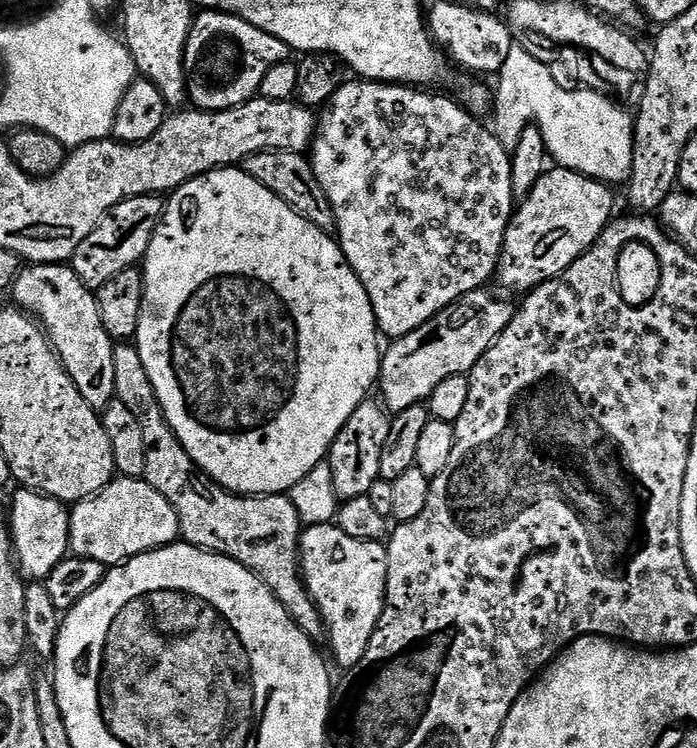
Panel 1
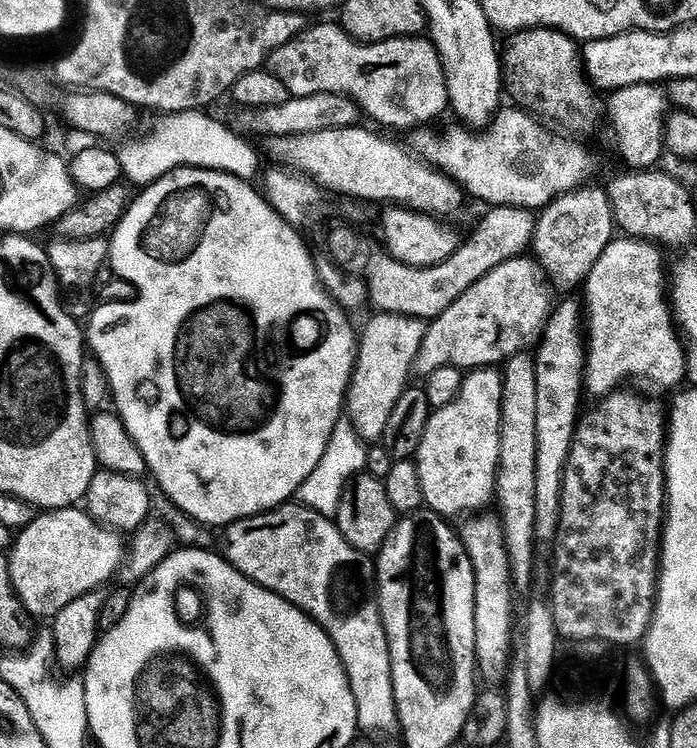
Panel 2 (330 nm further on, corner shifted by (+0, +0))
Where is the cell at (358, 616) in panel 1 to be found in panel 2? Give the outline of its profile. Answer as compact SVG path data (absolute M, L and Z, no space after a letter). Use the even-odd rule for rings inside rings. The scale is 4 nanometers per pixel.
M289 502L259 516L245 516L227 525L228 563L235 566L243 576L266 590L289 600L296 608L301 608L307 616L321 624L326 634L334 642L340 660L348 671L350 690L358 706L358 722L363 731L380 732L397 723L394 682L392 681L392 659L386 630L380 613L380 598L376 586L376 565L367 552L360 552L340 533L329 517L318 514L296 502Z

